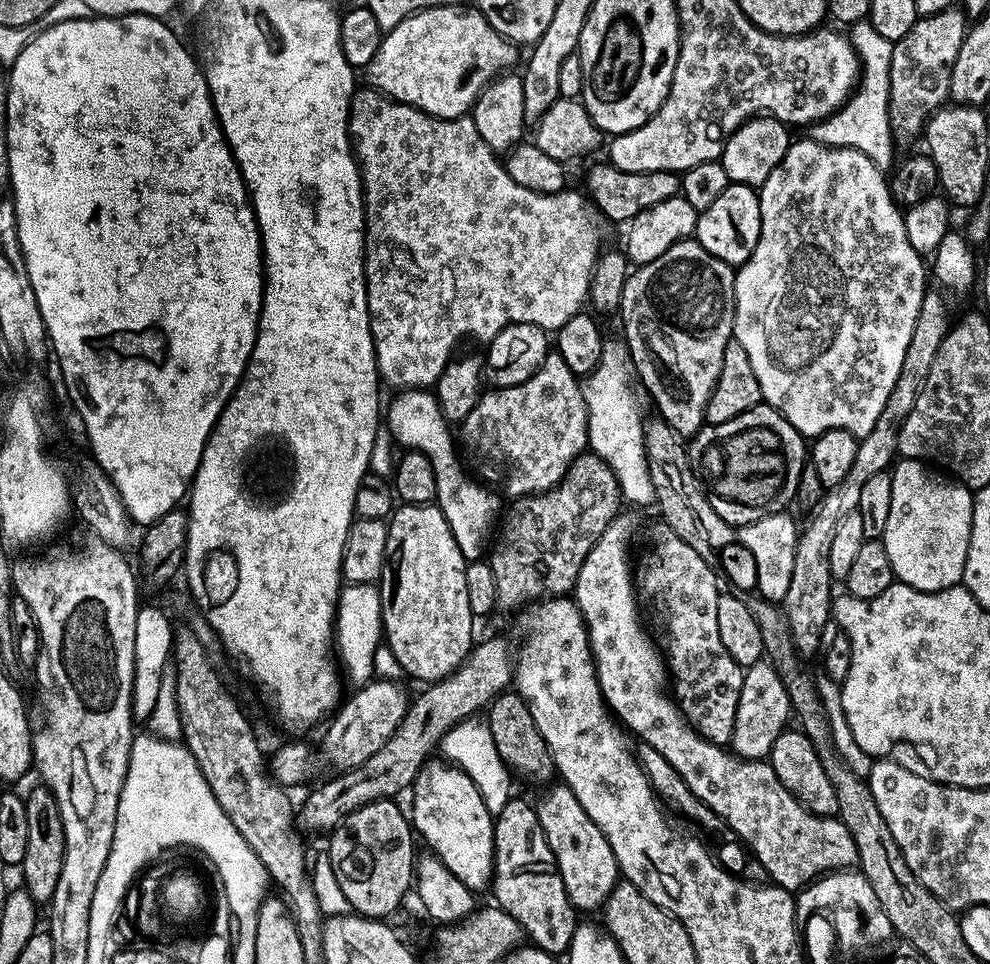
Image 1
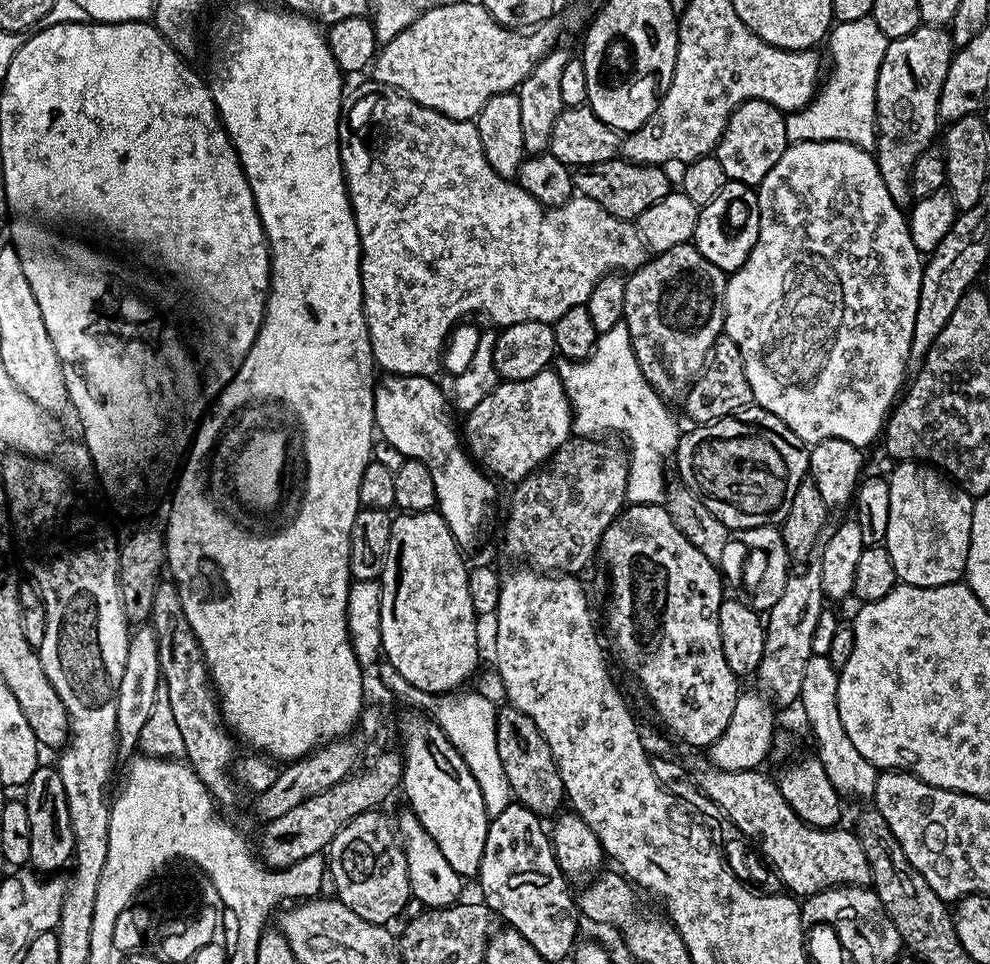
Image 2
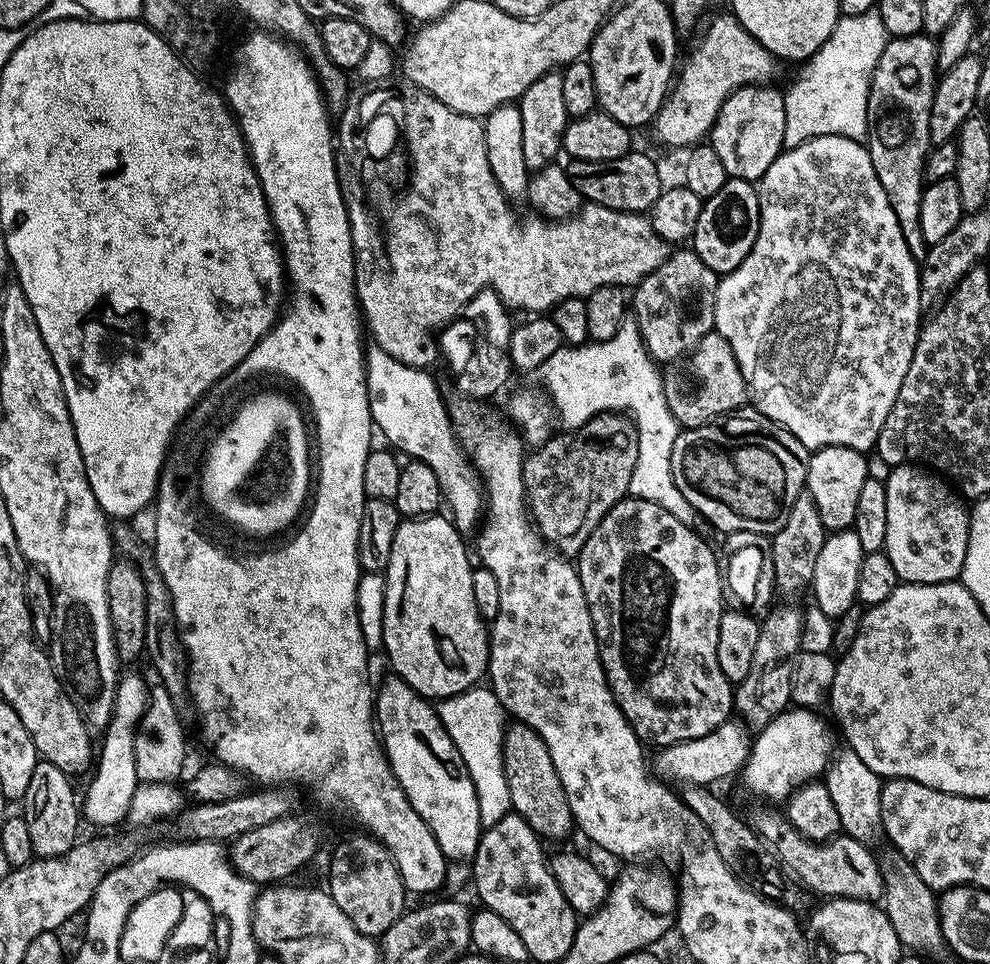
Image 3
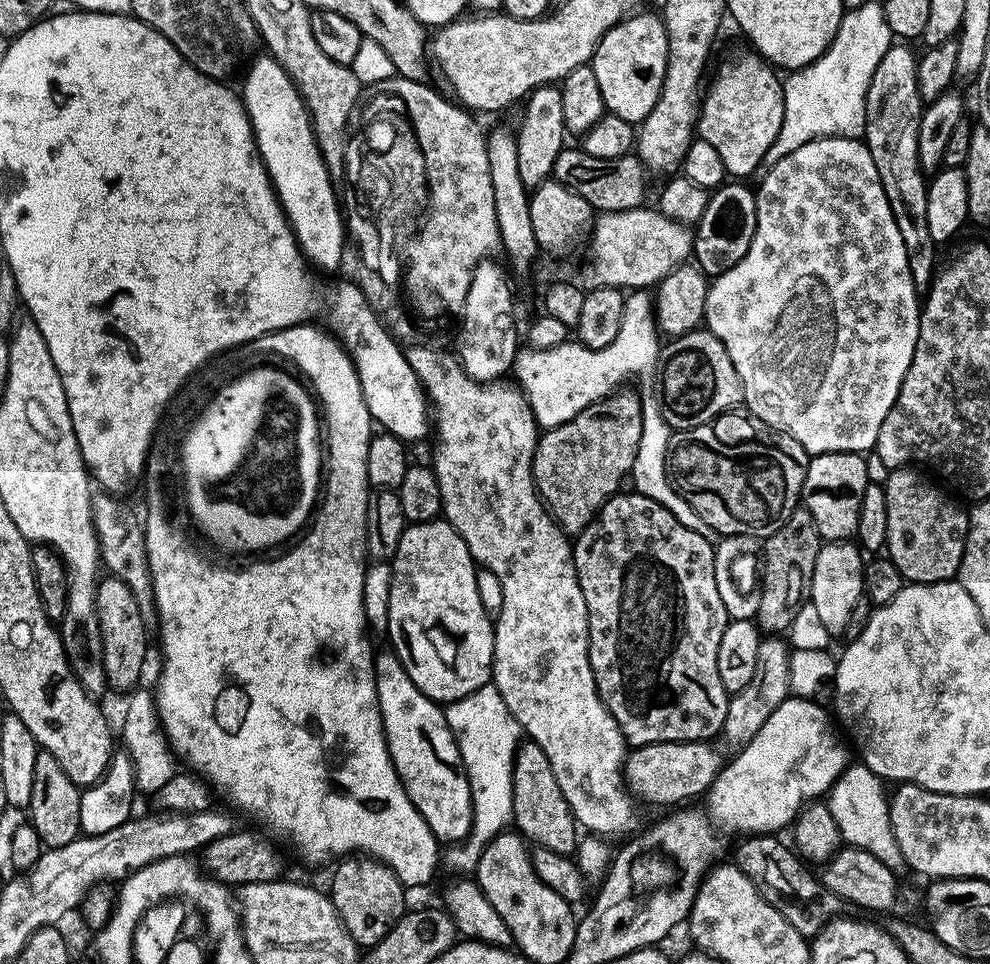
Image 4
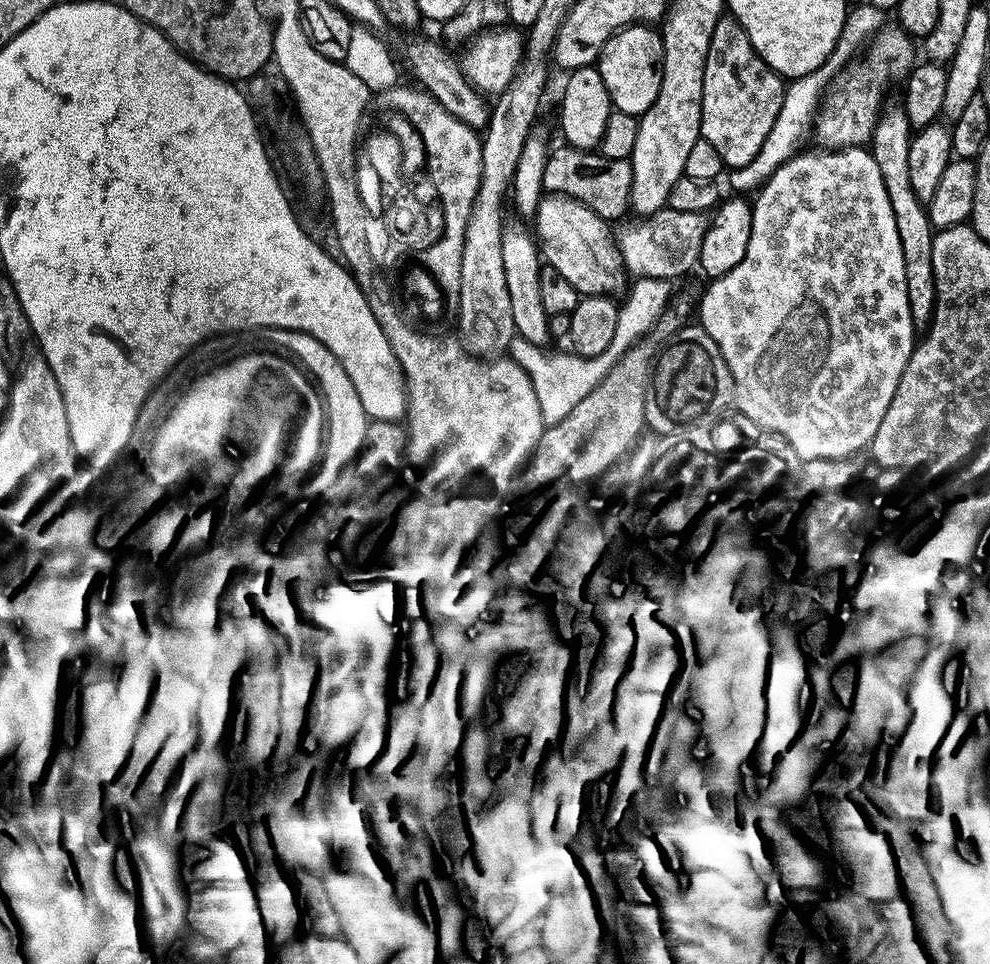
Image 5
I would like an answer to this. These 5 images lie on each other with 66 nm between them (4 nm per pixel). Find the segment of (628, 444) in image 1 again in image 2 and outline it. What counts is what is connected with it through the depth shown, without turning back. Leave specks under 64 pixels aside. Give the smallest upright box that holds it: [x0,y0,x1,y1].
[559,322,682,504]

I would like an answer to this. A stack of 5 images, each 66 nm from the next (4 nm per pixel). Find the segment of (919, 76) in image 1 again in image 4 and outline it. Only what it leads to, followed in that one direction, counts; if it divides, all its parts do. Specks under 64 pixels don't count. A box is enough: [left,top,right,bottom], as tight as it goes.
[862,43,938,290]

